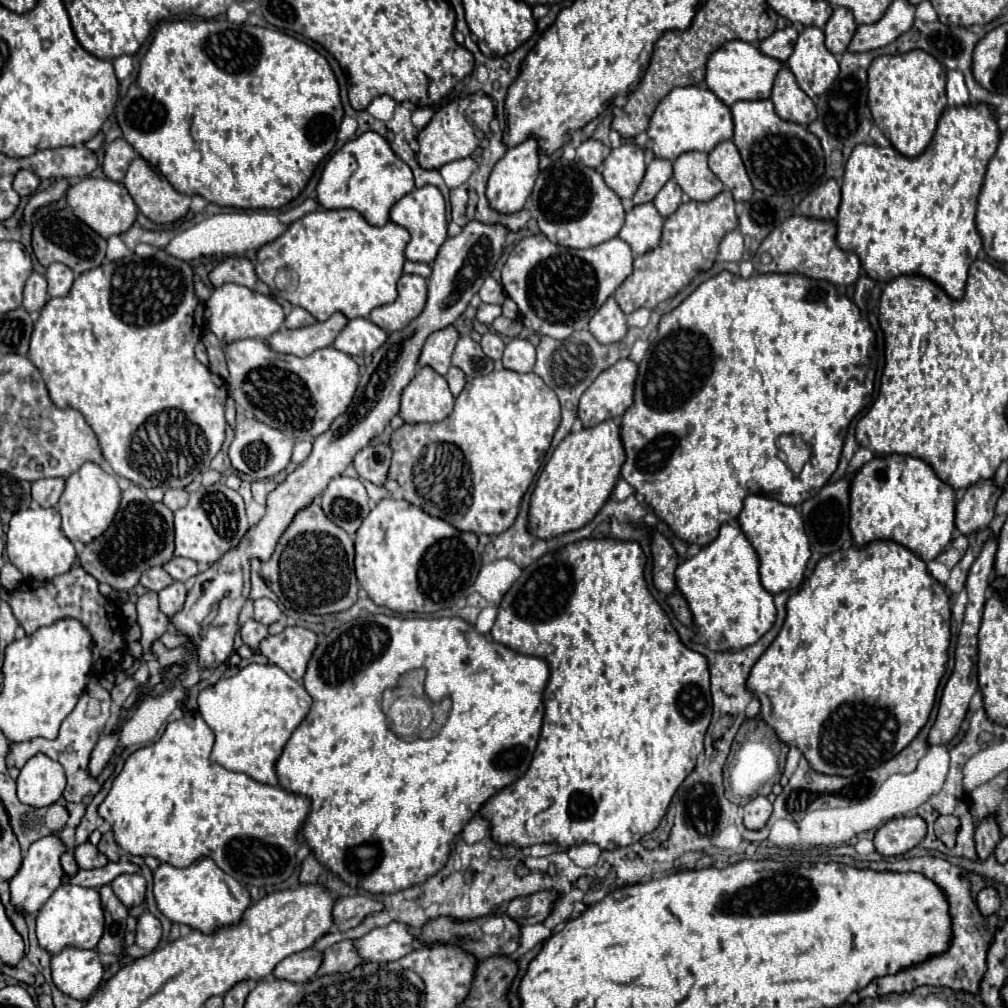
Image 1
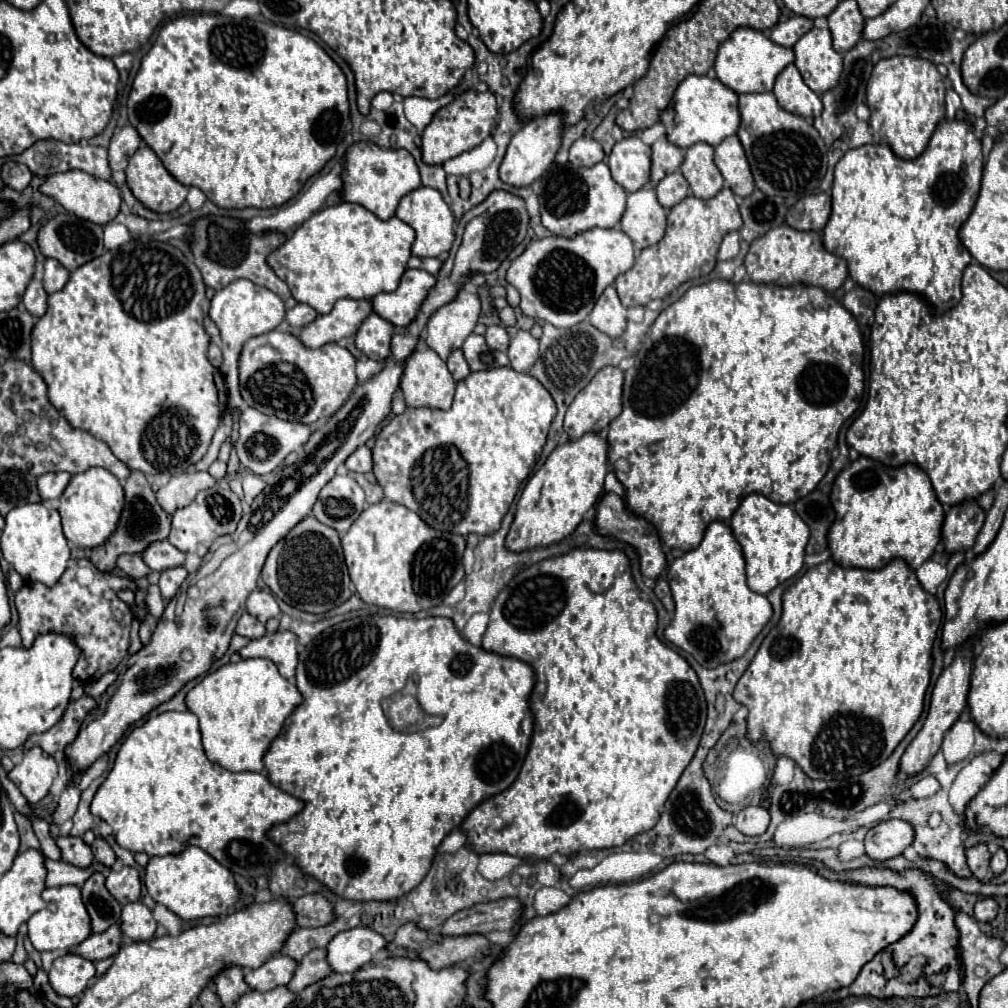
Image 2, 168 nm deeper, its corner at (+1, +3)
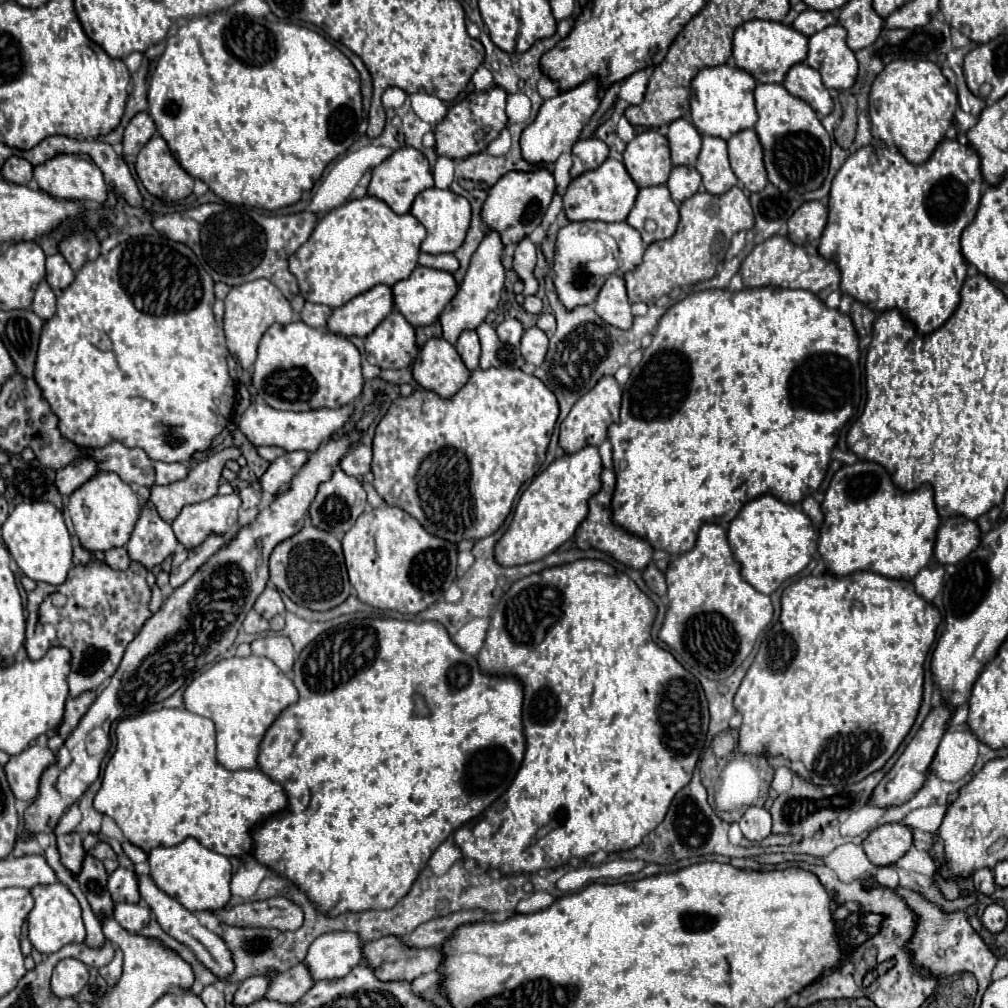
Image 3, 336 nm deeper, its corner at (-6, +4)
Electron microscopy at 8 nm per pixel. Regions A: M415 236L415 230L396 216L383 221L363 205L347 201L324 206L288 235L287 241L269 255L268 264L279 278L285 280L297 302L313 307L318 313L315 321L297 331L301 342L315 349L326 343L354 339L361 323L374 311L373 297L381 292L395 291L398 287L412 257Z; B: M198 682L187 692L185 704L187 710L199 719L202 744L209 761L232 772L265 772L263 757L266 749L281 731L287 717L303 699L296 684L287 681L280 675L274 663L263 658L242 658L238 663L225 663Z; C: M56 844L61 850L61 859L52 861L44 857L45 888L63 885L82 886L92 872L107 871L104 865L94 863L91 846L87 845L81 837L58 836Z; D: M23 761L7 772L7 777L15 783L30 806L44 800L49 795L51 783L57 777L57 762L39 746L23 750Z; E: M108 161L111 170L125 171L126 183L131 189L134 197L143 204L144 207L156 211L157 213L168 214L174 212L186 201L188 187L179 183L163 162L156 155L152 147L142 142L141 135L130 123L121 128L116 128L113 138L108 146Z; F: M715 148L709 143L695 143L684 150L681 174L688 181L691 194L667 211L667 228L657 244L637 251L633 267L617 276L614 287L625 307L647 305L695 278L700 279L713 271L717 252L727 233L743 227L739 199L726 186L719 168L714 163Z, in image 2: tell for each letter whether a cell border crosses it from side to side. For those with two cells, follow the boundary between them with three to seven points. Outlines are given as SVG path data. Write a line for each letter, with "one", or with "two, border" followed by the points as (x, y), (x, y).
A: two, border (371, 300), (342, 297), (334, 303), (328, 312), (318, 314)
B: one
C: two, border (59, 860), (81, 868), (93, 863)
D: one
E: two, border (142, 142), (128, 159), (124, 170)
F: two, border (725, 186), (712, 197), (706, 199), (691, 193)

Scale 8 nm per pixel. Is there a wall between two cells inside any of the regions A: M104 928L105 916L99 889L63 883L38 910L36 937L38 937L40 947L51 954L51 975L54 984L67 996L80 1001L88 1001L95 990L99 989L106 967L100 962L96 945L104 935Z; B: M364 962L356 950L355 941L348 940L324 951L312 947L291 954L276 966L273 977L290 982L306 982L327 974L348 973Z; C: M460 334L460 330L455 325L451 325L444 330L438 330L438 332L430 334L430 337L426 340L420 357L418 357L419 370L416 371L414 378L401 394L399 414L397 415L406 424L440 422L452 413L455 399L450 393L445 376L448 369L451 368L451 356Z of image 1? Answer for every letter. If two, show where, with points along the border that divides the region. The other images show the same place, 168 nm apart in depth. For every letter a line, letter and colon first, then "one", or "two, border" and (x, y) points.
A: two, border (95, 949), (68, 945), (51, 955)
B: two, border (323, 951), (323, 960), (316, 973), (317, 976)
C: two, border (419, 367), (429, 366), (444, 377)

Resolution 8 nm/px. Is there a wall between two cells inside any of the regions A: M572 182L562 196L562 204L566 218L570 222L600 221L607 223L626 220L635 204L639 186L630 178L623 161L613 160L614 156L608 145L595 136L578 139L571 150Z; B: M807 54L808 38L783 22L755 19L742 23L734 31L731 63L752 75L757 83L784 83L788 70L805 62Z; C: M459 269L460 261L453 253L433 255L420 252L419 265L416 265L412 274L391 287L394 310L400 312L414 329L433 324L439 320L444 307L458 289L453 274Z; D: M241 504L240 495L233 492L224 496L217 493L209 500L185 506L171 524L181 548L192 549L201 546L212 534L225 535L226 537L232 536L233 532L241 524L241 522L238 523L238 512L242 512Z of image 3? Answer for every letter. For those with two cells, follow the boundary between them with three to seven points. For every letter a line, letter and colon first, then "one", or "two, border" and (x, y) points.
A: two, border (611, 155), (596, 167), (583, 171), (573, 177)
B: one
C: two, border (419, 265), (443, 269), (452, 274)
D: one

